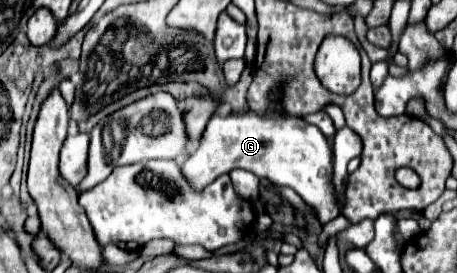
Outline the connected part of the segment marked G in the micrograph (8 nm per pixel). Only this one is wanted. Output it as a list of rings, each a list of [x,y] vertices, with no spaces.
[[[278,91],[272,93],[270,107],[264,113],[248,109],[244,113],[214,115],[206,125],[198,151],[182,165],[182,173],[192,187],[202,189],[232,169],[248,169],[274,185],[292,187],[308,205],[316,207],[320,225],[326,225],[338,213],[332,185],[332,147],[318,127],[306,123],[302,117],[286,115],[280,109],[280,99]]]

